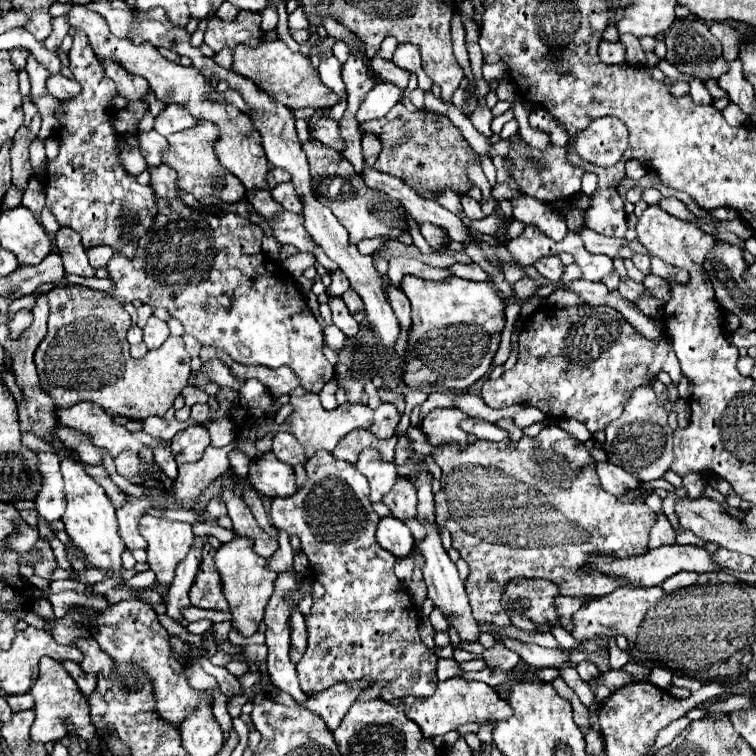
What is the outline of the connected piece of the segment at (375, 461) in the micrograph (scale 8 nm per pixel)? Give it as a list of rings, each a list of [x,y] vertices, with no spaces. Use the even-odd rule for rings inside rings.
[[[365,448],[359,454],[359,460],[357,460],[355,466],[369,480],[369,486],[371,486],[369,500],[371,502],[381,502],[383,496],[393,488],[393,484],[397,480],[395,464],[393,462],[383,462],[377,450]]]

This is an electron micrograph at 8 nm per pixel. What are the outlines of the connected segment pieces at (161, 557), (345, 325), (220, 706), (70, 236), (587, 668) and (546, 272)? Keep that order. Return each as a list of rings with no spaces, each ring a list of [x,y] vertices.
[[[145,514],[139,522],[139,532],[149,544],[149,566],[155,572],[157,582],[169,586],[173,582],[177,564],[187,556],[193,544],[195,534],[191,530],[191,524],[171,522]]]
[[[329,296],[329,306],[331,306],[331,312],[333,312],[333,322],[335,326],[345,332],[347,336],[355,336],[357,330],[359,330],[359,324],[355,322],[355,318],[349,314],[345,302],[337,296]]]
[[[217,692],[212,709],[223,733],[230,733],[233,729],[233,719],[227,711],[228,700],[222,692]]]
[[[61,226],[55,232],[55,244],[57,244],[59,254],[63,258],[63,266],[69,274],[79,274],[79,276],[85,276],[85,278],[93,276],[93,268],[87,262],[85,248],[83,248],[81,236],[77,232]]]
[[[581,662],[577,666],[577,672],[579,672],[579,676],[581,676],[583,682],[589,682],[589,680],[593,680],[593,678],[597,678],[601,674],[599,668],[593,662]]]
[[[545,256],[545,258],[539,258],[535,262],[535,268],[539,270],[539,274],[551,282],[559,282],[561,276],[563,276],[563,270],[565,266],[561,264],[559,256]]]

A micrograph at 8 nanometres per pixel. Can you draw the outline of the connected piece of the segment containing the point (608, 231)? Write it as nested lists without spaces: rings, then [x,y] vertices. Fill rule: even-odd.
[[[579,160],[579,166],[599,176],[599,188],[593,194],[593,206],[585,214],[585,226],[603,236],[623,238],[627,232],[627,216],[623,210],[623,202],[619,202],[615,190],[609,190],[613,178],[619,180],[617,172],[623,170],[623,164],[617,162],[613,168],[599,168]]]

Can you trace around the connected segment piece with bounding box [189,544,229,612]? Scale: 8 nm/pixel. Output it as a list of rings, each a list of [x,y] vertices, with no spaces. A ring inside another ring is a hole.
[[[205,544],[203,562],[201,562],[201,568],[195,576],[195,582],[193,582],[191,590],[189,590],[189,598],[191,598],[191,604],[197,606],[197,608],[227,612],[229,604],[223,596],[221,576],[215,568],[213,556],[215,556],[215,548],[211,544]]]

